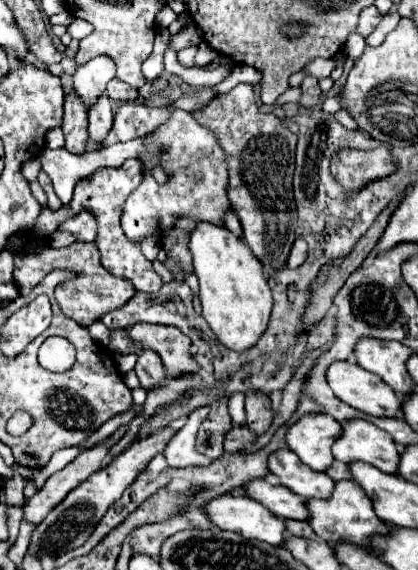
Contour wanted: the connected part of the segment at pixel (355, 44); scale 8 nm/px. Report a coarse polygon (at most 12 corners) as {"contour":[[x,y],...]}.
{"contour":[[351,33],[345,43],[345,55],[353,61],[365,49],[365,37]]}

